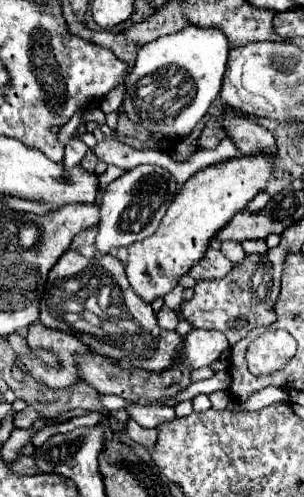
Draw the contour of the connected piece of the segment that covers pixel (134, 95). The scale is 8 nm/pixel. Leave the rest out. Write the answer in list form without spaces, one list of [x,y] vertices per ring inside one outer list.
[[[194,24],[144,44],[126,82],[124,110],[128,118],[152,134],[188,136],[222,88],[228,50],[220,28],[196,28]]]

